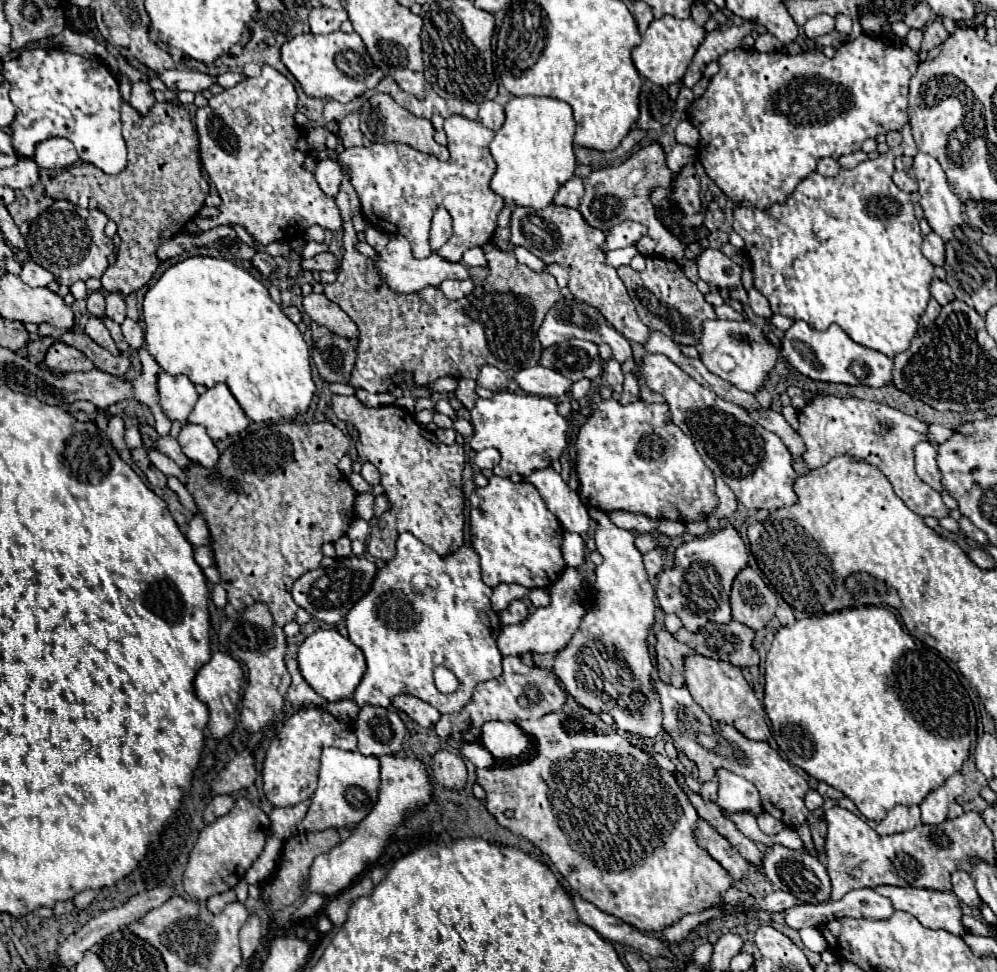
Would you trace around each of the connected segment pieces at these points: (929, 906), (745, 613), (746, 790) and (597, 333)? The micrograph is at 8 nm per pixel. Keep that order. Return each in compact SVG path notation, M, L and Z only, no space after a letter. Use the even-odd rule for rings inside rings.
M876 886L874 892L890 898L894 910L910 912L926 928L942 928L956 936L964 936L962 910L954 892L930 892L924 888L898 888L898 886Z
M746 566L732 584L730 604L736 622L752 630L762 630L774 616L776 594L764 584L756 570Z
M724 768L716 770L716 778L718 778L718 800L716 800L718 806L722 806L728 812L742 812L742 810L750 810L754 814L762 812L760 796L754 784Z
M558 300L554 304L554 308L550 308L548 314L544 316L542 326L538 328L538 340L540 340L542 348L550 348L552 344L560 344L560 342L566 342L570 338L590 340L594 344L606 342L614 352L614 360L618 360L620 364L626 362L628 358L632 358L630 342L618 330L614 330L596 308L592 308L592 306L588 306L588 304L580 302L580 300Z

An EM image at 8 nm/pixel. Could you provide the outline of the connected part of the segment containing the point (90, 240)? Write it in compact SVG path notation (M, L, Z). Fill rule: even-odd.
M56 200L30 224L26 236L30 258L46 268L62 286L72 286L76 280L100 278L108 268L108 256L114 252L112 240L104 234L106 222L108 216L100 210L84 210L68 200Z

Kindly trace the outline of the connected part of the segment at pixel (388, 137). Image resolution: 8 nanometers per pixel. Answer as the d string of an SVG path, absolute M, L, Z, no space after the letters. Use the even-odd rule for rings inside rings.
M374 94L360 110L360 130L362 134L370 140L370 142L398 142L398 144L408 144L420 152L426 154L434 154L438 159L447 161L450 153L446 146L438 146L432 138L434 128L430 124L430 120L426 118L418 118L414 114L410 114L406 108L402 108L400 104L394 102L392 96L388 94ZM380 122L382 122L382 134L380 134Z

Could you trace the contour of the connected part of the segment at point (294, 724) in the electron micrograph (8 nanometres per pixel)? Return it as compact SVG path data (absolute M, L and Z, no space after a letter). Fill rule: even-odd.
M320 708L300 710L290 716L284 722L282 730L276 734L276 740L270 742L263 760L263 791L266 798L278 808L294 806L312 798L318 780L320 752L326 746L356 750L356 736L348 724L340 722L328 712L322 712Z

